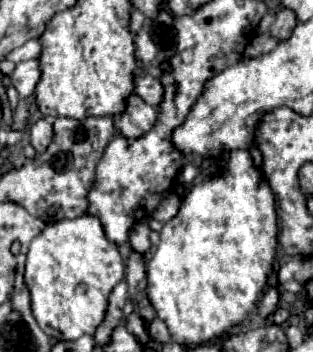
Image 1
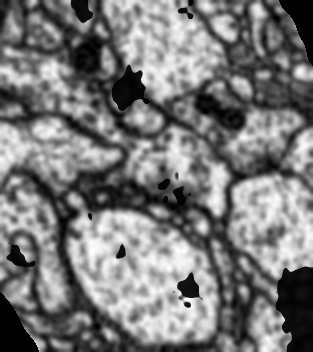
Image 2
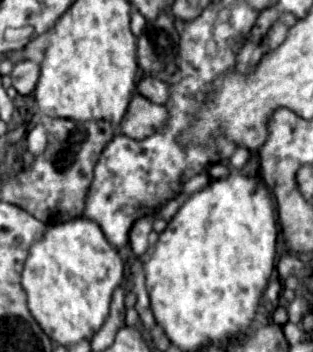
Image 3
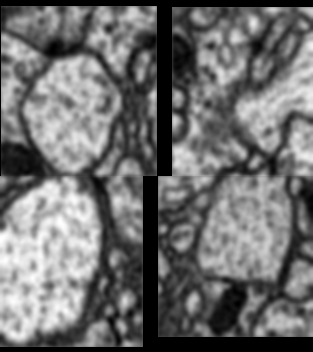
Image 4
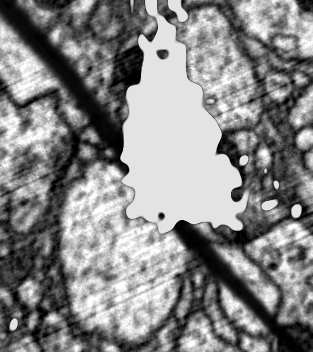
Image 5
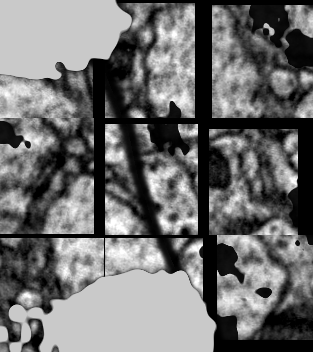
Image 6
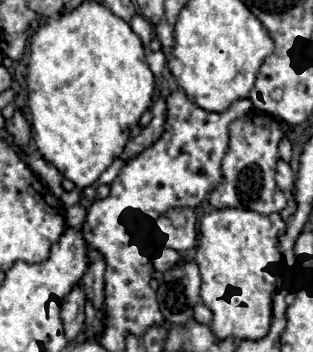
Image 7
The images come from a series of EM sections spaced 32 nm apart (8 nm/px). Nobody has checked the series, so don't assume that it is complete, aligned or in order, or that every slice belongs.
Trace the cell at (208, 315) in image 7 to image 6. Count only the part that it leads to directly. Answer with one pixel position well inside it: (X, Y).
(145, 37)

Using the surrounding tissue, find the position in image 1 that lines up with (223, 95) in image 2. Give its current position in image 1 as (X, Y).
(59, 136)

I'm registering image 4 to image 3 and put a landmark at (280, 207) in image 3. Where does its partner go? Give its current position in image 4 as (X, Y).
(109, 201)

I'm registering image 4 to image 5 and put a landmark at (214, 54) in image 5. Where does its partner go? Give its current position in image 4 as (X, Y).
(242, 202)

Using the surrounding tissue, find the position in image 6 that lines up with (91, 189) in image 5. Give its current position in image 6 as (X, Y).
(72, 203)

